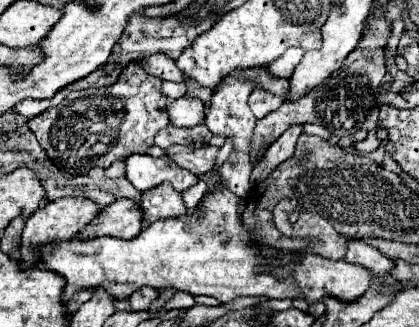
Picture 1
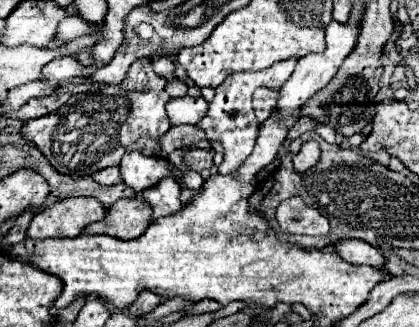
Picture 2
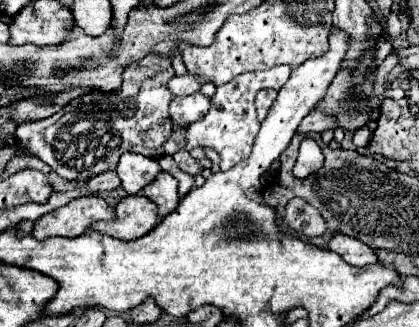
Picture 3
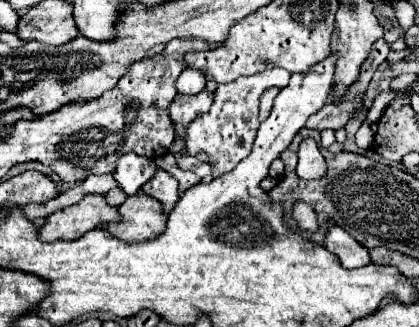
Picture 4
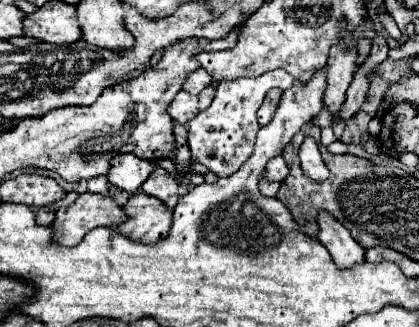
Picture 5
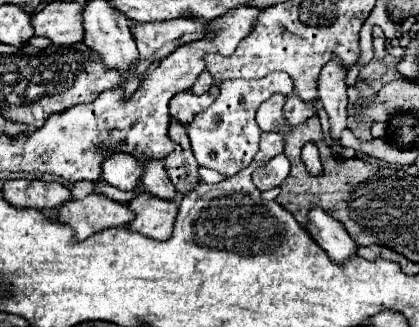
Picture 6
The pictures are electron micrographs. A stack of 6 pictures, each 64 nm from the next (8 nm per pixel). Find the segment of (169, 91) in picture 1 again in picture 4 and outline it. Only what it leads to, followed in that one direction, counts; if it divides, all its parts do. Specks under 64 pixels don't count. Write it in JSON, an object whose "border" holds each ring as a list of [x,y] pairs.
{"border":[[[186,68],[176,80],[176,90],[180,94],[198,94],[204,90],[204,86],[206,86],[204,74],[198,70],[192,70],[192,68]]]}

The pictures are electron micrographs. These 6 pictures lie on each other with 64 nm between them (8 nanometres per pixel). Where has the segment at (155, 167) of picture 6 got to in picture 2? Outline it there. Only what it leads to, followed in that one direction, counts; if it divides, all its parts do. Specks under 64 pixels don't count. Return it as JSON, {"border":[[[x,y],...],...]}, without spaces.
{"border":[[[164,178],[156,186],[140,192],[142,200],[150,204],[152,208],[152,220],[160,216],[170,216],[174,212],[182,210],[180,202],[180,186],[176,184],[174,178]]]}

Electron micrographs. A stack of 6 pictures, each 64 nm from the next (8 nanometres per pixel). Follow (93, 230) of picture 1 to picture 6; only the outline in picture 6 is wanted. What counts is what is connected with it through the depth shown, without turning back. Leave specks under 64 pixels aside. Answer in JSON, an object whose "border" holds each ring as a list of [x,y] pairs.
{"border":[[[138,194],[128,208],[136,214],[136,218],[128,224],[132,232],[148,236],[152,240],[168,240],[172,236],[174,218],[178,214],[178,206],[168,200],[160,200],[150,194]]]}

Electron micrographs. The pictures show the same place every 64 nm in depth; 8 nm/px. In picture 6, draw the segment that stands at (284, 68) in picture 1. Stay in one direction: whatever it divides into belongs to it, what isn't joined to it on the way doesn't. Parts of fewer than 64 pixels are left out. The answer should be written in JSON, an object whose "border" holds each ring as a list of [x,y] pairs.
{"border":[[[272,72],[260,80],[224,80],[220,84],[220,94],[218,98],[212,102],[212,106],[208,106],[204,112],[196,114],[194,120],[188,126],[188,136],[190,136],[190,144],[194,150],[194,158],[200,166],[204,168],[212,168],[224,176],[234,176],[238,174],[242,168],[246,168],[256,150],[258,150],[258,140],[260,140],[260,128],[256,124],[256,110],[258,106],[270,98],[274,92],[282,92],[282,94],[292,94],[294,84],[292,78],[284,72]]]}

